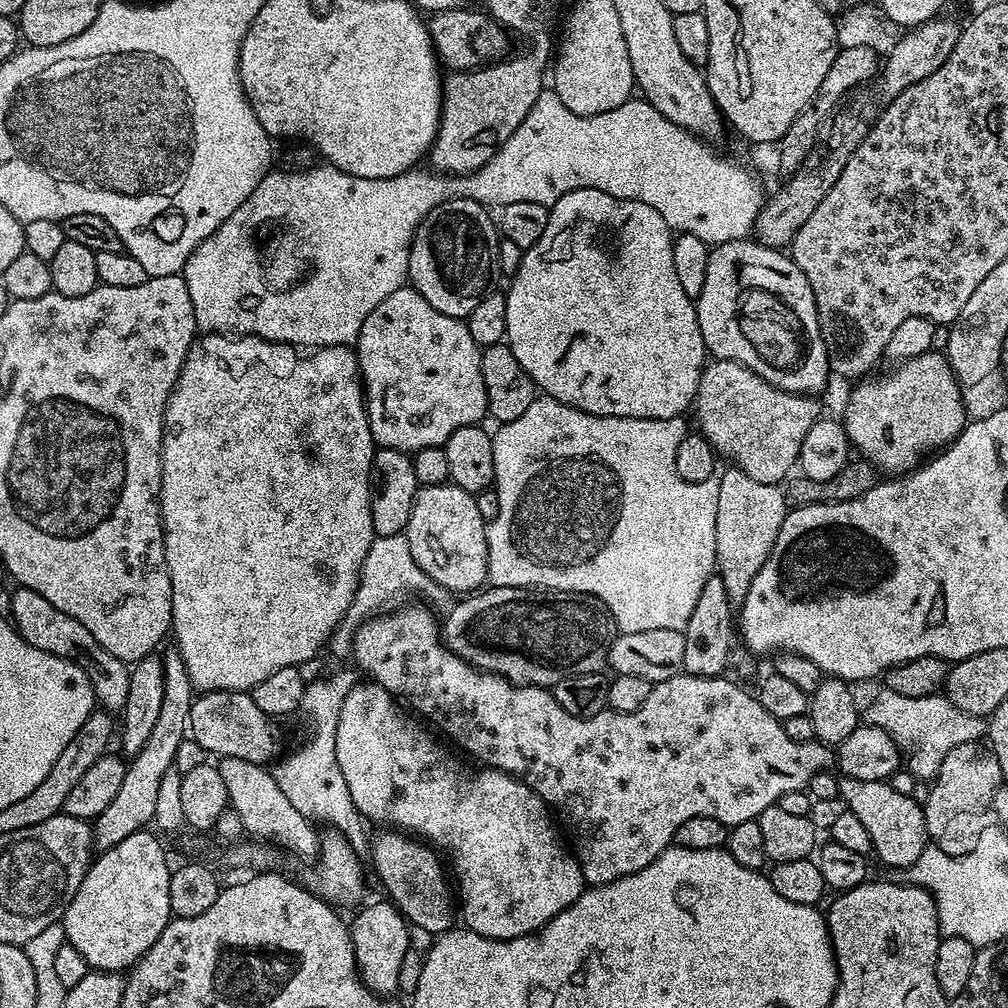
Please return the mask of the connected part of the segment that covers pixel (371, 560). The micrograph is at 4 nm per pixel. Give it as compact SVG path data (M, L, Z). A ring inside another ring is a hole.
M403 534L398 536L376 536L370 550L366 554L366 562L360 571L360 585L354 594L352 604L345 614L339 628L332 633L330 649L336 656L349 651L352 638L357 628L365 620L401 605L407 592L417 592L420 596L428 596L432 591L437 591L438 585L414 562L414 554L410 554L408 540Z

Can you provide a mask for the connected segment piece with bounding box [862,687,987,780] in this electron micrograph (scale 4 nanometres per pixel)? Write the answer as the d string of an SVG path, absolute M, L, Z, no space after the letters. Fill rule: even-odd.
M881 687L874 701L862 712L865 724L886 730L900 747L906 761L906 768L920 778L935 779L948 752L964 743L981 741L987 731L985 719L959 710L947 698L936 693L926 698L907 697L894 690Z

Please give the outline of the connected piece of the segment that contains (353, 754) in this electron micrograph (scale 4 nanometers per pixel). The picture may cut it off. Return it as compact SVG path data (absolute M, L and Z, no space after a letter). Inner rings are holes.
M371 682L355 684L350 690L350 694L346 694L346 702L342 702L342 714L338 714L338 738L334 738L334 750L338 753L338 767L342 770L342 778L346 778L346 790L350 790L350 798L354 798L354 806L365 821L372 823L373 820L374 823L380 824L376 826L387 826L389 829L411 834L427 842L433 849L445 848L448 851L452 872L456 875L457 882L460 883L458 908L462 913L463 923L471 932L477 932L486 938L494 938L495 940L513 940L519 936L531 936L532 933L539 932L555 916L562 914L562 910L566 910L574 903L586 887L579 862L566 847L562 836L562 841L560 841L560 836L556 833L555 826L552 825L553 813L542 797L534 790L530 790L530 786L526 786L521 780L516 780L510 774L498 771L497 768L487 766L476 767L477 769L467 768L462 761L455 760L431 734L433 735L415 715L405 711L396 697L390 695L382 685Z

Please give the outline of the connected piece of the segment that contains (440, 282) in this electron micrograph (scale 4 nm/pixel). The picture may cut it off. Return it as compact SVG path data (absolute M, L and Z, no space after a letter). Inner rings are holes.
M447 200L442 202L418 226L414 234L408 259L408 280L434 310L467 318L470 310L489 291L492 271L498 268L498 228L488 217L489 209L473 200Z

